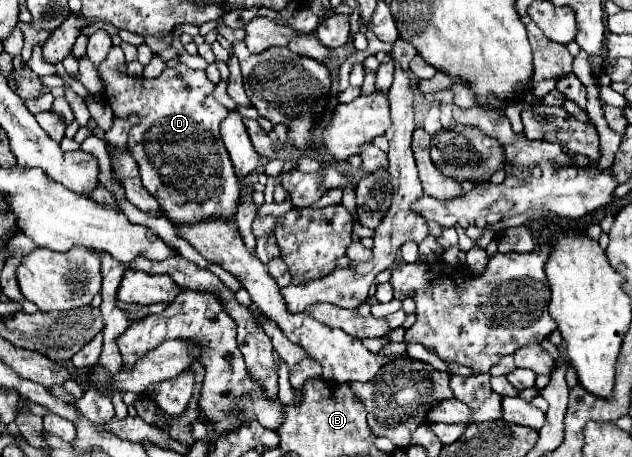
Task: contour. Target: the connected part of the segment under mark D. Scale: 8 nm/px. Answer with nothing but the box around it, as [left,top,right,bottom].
[99,46,241,224]

